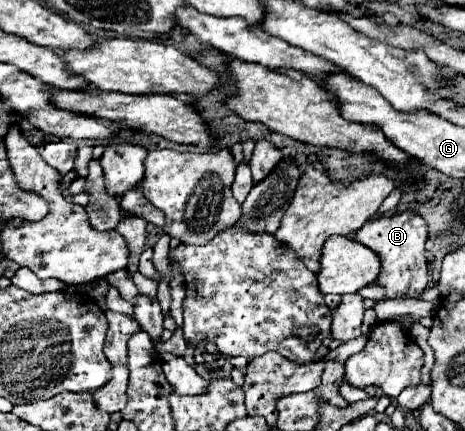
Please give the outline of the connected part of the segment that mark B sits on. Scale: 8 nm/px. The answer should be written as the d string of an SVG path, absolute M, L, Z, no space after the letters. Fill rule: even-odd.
M405 210L405 212L371 218L363 224L363 228L353 238L381 256L383 268L381 268L381 274L377 276L375 284L385 286L385 290L387 290L385 298L419 296L425 290L425 286L429 282L429 270L427 270L427 258L425 258L427 224L419 214Z

